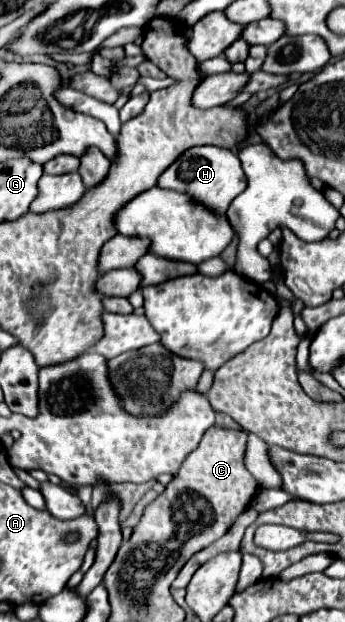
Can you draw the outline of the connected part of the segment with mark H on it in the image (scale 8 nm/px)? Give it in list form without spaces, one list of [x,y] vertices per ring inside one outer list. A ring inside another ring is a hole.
[[[205,145],[205,147],[187,149],[160,175],[157,185],[161,188],[181,191],[181,193],[193,193],[193,197],[199,203],[209,205],[217,213],[226,213],[229,203],[245,189],[247,183],[245,183],[245,173],[241,169],[241,161],[237,153],[229,149]]]

